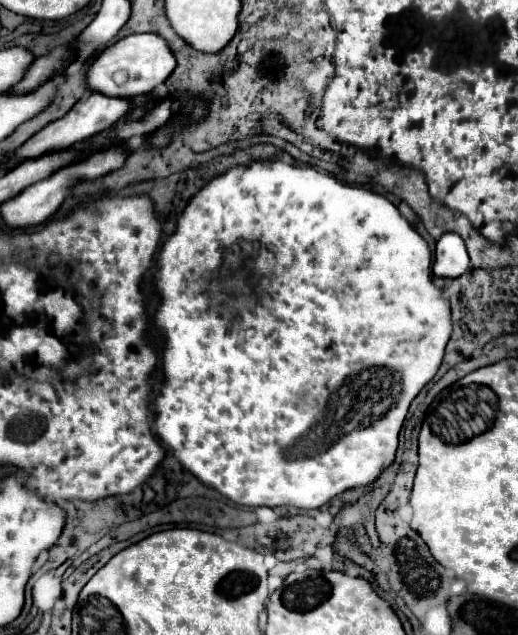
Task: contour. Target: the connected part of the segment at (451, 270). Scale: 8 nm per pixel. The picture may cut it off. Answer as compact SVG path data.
M444 233L438 239L434 251L434 265L432 265L434 277L454 279L466 273L468 269L470 269L470 259L464 243L456 233Z

